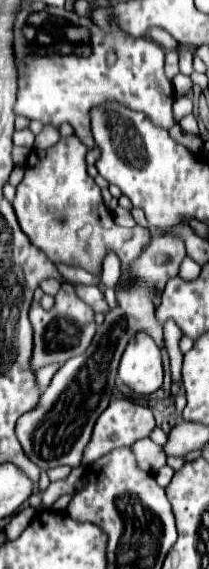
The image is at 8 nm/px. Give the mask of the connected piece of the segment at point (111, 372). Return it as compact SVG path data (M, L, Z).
M170 234L162 238L154 238L142 252L142 256L132 264L132 274L134 274L134 284L116 290L118 296L118 308L110 310L106 314L104 324L96 330L96 336L88 350L80 354L78 358L68 360L52 378L50 386L42 392L40 402L36 404L34 410L26 412L20 416L16 422L16 436L18 442L24 448L24 454L40 468L40 470L50 470L56 466L80 466L82 452L90 440L94 422L98 416L106 410L112 392L114 392L114 382L116 382L116 370L120 356L128 344L128 340L144 330L148 332L154 342L164 348L164 330L156 322L154 308L152 308L152 298L164 290L166 282L172 276L178 276L178 268L182 260L186 258L186 248L180 238L174 238Z

